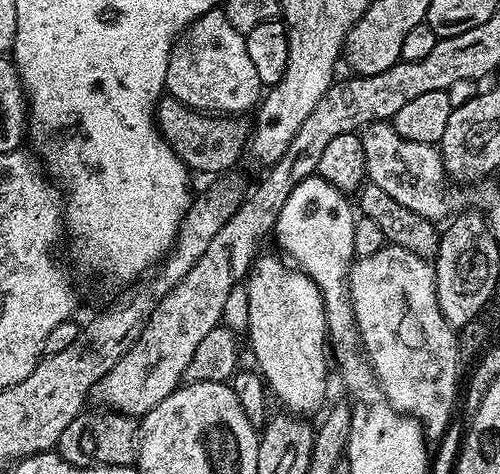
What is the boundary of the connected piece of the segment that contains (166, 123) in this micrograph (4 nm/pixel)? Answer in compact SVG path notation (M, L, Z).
M167 95L160 98L156 104L156 126L160 128L161 135L166 139L166 143L174 151L174 155L178 155L178 159L182 159L184 165L189 170L200 173L212 173L211 175L224 175L240 161L240 152L245 152L246 146L250 141L250 125L244 122L236 115L209 115L207 113L199 113L197 109L186 107L178 99Z

